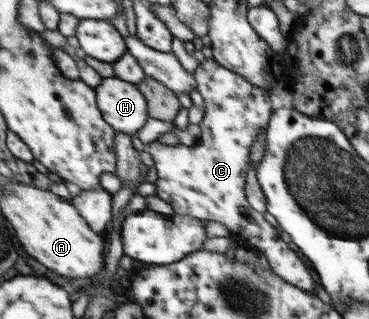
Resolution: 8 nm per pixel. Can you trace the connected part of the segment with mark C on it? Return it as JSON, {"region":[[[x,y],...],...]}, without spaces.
{"region":[[[213,58],[205,59],[200,67],[195,71],[197,90],[205,99],[204,118],[201,124],[201,140],[197,145],[186,146],[183,144],[162,145],[162,143],[152,142],[146,146],[146,150],[154,159],[154,166],[157,171],[156,194],[164,201],[167,201],[175,209],[176,214],[198,217],[202,221],[217,221],[224,223],[231,231],[231,237],[241,247],[255,249],[263,253],[267,258],[270,269],[280,274],[286,281],[300,286],[308,293],[314,294],[316,281],[312,275],[315,273],[310,265],[304,263],[304,257],[300,257],[292,247],[280,238],[281,230],[274,227],[272,223],[266,221],[266,217],[256,209],[246,199],[246,177],[250,171],[250,149],[256,143],[260,131],[269,125],[271,115],[275,111],[271,100],[270,91],[266,88],[254,85],[242,74],[234,73],[226,67],[222,67]]]}

